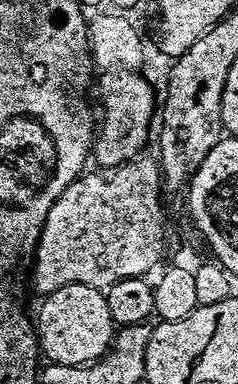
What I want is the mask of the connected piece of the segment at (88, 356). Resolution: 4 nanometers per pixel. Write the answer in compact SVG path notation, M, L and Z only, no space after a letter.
M73 284L41 297L36 316L36 335L41 355L51 364L93 364L110 349L116 325L108 314L106 293L101 288Z

